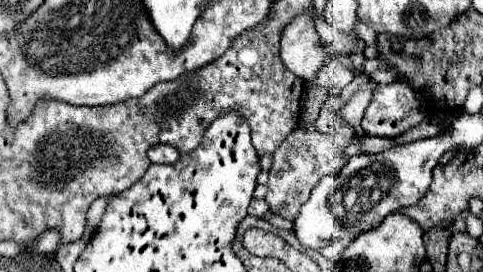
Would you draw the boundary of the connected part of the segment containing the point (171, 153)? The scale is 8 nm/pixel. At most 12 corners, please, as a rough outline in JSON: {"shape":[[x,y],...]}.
{"shape":[[152,146],[152,164],[174,164],[178,150],[174,146]]}

